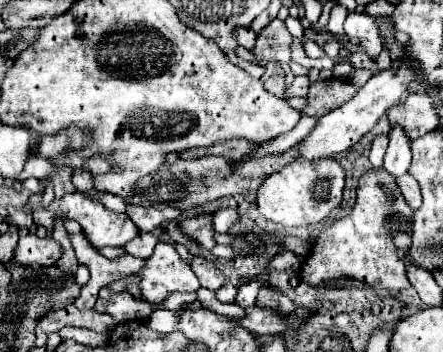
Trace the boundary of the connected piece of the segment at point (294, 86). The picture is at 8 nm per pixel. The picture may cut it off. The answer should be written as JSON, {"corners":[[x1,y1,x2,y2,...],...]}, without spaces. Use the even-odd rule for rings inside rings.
{"corners":[[294,79,288,87,286,87,286,95,292,97,292,95,298,95,298,97,304,97,308,93,308,87,310,87,310,81,308,79]]}

